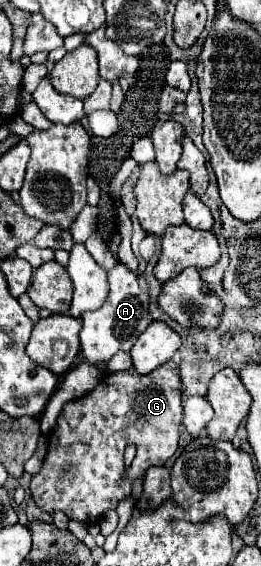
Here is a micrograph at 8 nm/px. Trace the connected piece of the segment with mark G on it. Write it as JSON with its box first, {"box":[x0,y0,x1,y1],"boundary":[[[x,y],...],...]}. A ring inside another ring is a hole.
{"box":[30,361,180,525],"boundary":[[[168,361],[150,375],[140,375],[136,369],[106,375],[94,391],[66,403],[50,435],[46,459],[30,481],[38,507],[46,513],[64,511],[70,519],[88,525],[96,523],[108,509],[116,509],[118,501],[130,495],[136,477],[152,465],[164,465],[178,449],[180,397],[178,365]],[[128,443],[134,443],[138,453],[126,467],[124,449]]]}

